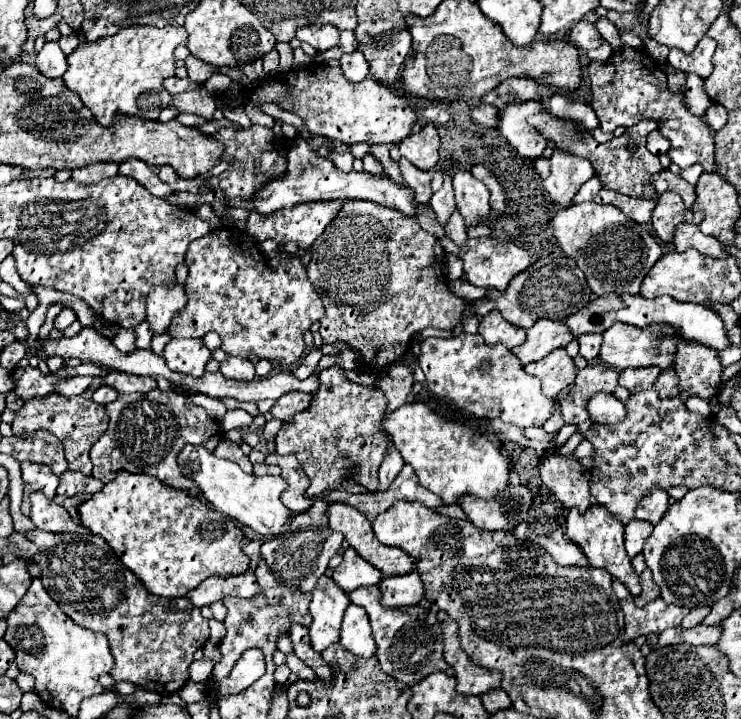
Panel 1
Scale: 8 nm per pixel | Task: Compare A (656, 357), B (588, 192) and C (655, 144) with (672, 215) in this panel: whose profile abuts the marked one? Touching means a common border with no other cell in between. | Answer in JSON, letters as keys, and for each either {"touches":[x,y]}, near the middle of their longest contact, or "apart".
{"A":"apart","B":"apart","C":"apart"}

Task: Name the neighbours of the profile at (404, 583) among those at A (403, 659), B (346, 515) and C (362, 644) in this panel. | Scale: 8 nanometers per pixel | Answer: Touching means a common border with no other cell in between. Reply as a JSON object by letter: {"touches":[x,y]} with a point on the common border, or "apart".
{"A":{"touches":[391,606]},"B":{"touches":[399,574]},"C":"apart"}

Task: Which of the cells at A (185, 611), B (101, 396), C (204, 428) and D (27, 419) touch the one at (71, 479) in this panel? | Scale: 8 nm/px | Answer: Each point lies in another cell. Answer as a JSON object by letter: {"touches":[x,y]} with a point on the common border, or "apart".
{"A":"apart","B":"apart","C":{"touches":[97,478]},"D":{"touches":[79,471]}}

